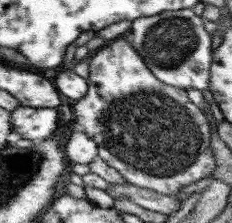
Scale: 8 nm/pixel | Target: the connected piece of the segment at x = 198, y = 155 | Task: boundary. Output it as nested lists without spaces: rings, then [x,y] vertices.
[[[121,38],[111,43],[108,41],[94,51],[86,64],[89,66],[86,94],[72,102],[71,106],[75,125],[95,142],[98,156],[119,172],[124,181],[165,196],[173,196],[185,185],[210,177],[215,167],[209,147],[210,125],[202,108],[189,101],[186,90],[159,81],[145,67],[131,44]]]

